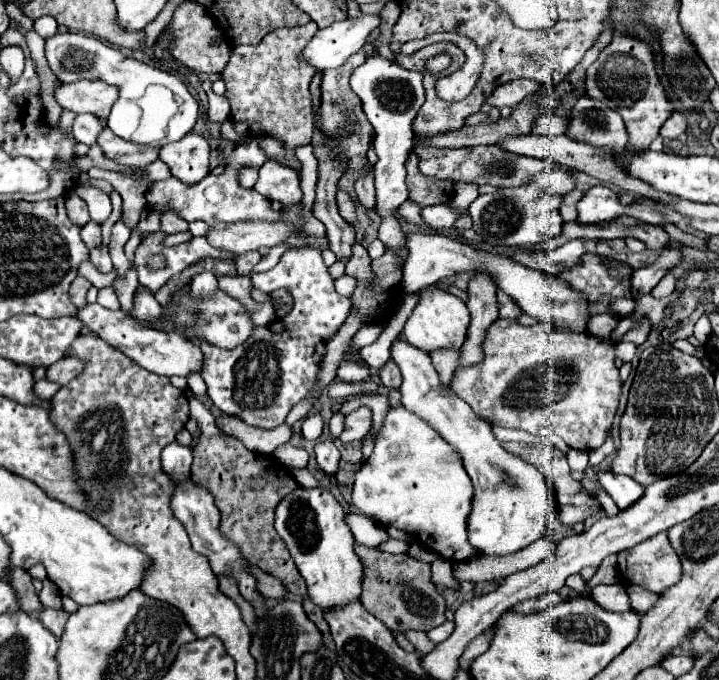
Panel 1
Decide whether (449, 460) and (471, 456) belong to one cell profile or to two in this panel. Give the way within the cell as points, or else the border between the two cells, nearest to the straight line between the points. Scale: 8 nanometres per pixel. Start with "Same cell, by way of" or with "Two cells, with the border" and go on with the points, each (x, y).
Two cells, with the border (430, 426), (440, 435), (440, 438), (443, 438), (460, 455), (464, 470), (468, 473), (468, 476), (470, 476), (472, 481), (472, 497)

